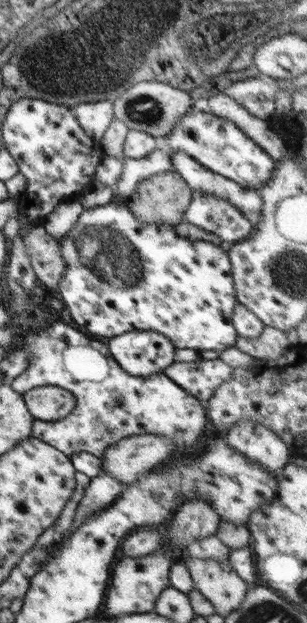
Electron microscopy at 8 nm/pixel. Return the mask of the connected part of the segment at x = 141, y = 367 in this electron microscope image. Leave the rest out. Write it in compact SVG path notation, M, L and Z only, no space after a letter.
M153 331L126 332L114 336L107 345L126 372L140 377L164 372L174 362L176 350L166 335Z

